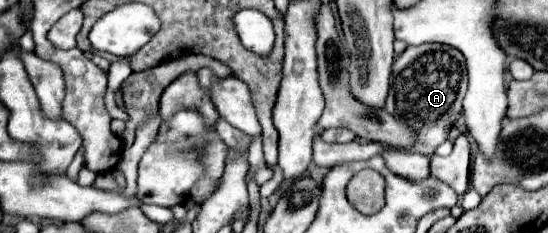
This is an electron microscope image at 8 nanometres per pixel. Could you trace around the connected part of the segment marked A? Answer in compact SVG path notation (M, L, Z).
M420 44L408 46L392 66L390 92L386 110L416 128L418 142L412 152L434 154L434 150L448 138L452 124L462 112L462 98L468 86L466 60L460 50L446 44Z

